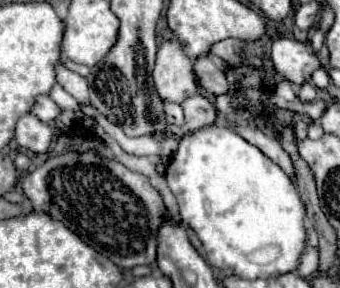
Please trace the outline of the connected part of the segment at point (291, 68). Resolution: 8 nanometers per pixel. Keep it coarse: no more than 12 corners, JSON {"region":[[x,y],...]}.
{"region":[[278,38],[272,64],[278,76],[300,86],[322,66],[302,42]]}

